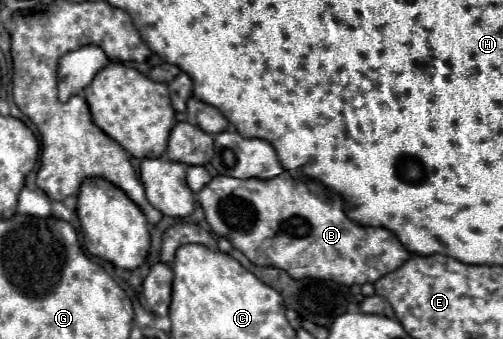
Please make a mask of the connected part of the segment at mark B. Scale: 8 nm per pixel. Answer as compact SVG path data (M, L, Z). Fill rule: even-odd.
M288 171L272 179L234 179L218 175L198 193L198 201L204 209L208 225L216 235L226 237L254 265L272 265L284 269L292 279L314 277L330 279L342 285L374 283L410 259L410 253L392 231L382 227L360 227L354 221L350 223L343 209L342 198L333 192L314 193L312 184L315 184L314 180L294 179Z

